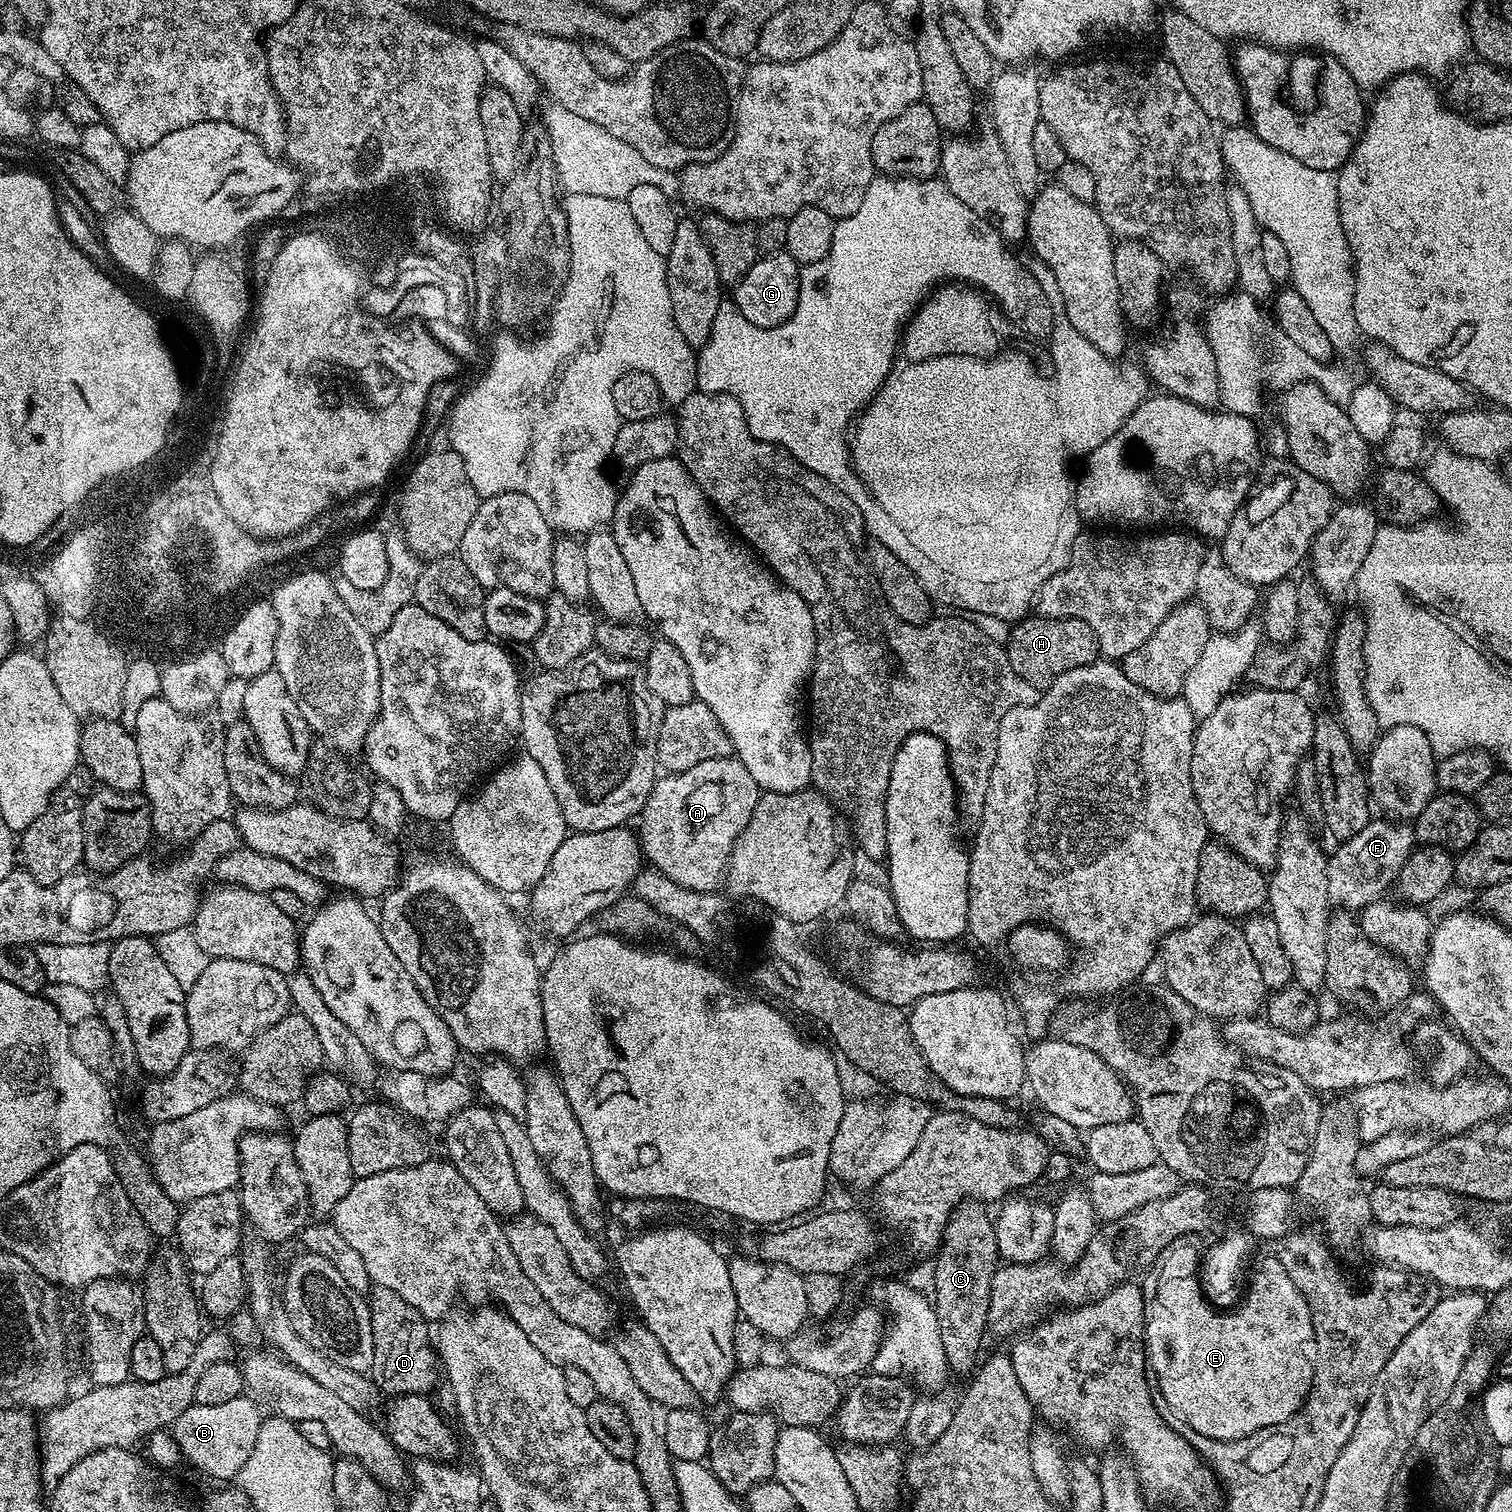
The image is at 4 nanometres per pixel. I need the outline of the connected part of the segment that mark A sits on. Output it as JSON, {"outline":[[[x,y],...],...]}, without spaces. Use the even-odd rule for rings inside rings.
{"outline":[[[726,756],[698,762],[698,766],[690,766],[685,772],[661,775],[638,817],[638,839],[647,863],[649,860],[660,876],[672,879],[678,886],[694,891],[717,891],[725,879],[734,842],[738,834],[742,834],[746,822],[750,822],[761,794],[750,770],[746,770],[740,760]]]}

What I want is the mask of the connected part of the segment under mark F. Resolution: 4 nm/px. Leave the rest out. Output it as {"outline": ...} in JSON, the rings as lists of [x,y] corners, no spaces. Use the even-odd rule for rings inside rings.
{"outline":[[[1373,818],[1362,830],[1351,833],[1343,841],[1343,851],[1333,851],[1328,859],[1329,898],[1333,905],[1359,910],[1381,899],[1385,893],[1381,882],[1392,882],[1392,874],[1399,876],[1417,843],[1413,825],[1393,823],[1391,819]]]}

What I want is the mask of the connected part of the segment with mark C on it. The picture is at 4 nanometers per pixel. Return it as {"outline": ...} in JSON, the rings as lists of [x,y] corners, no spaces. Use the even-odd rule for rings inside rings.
{"outline":[[[978,1200],[962,1201],[948,1219],[940,1246],[934,1253],[936,1265],[932,1268],[930,1299],[932,1309],[938,1314],[942,1350],[946,1350],[948,1371],[953,1377],[967,1377],[977,1367],[976,1355],[980,1352],[988,1323],[990,1282],[998,1267],[998,1253],[996,1226],[984,1208],[987,1207]]]}

